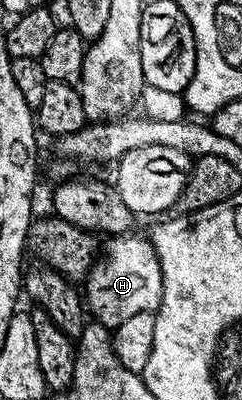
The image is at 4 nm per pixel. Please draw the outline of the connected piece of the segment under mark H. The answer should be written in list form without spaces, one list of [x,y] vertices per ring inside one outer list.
[[[114,235],[106,248],[104,245],[103,255],[94,259],[83,281],[83,296],[92,319],[110,330],[135,314],[156,313],[163,298],[163,270],[153,244],[144,235],[133,235]]]

